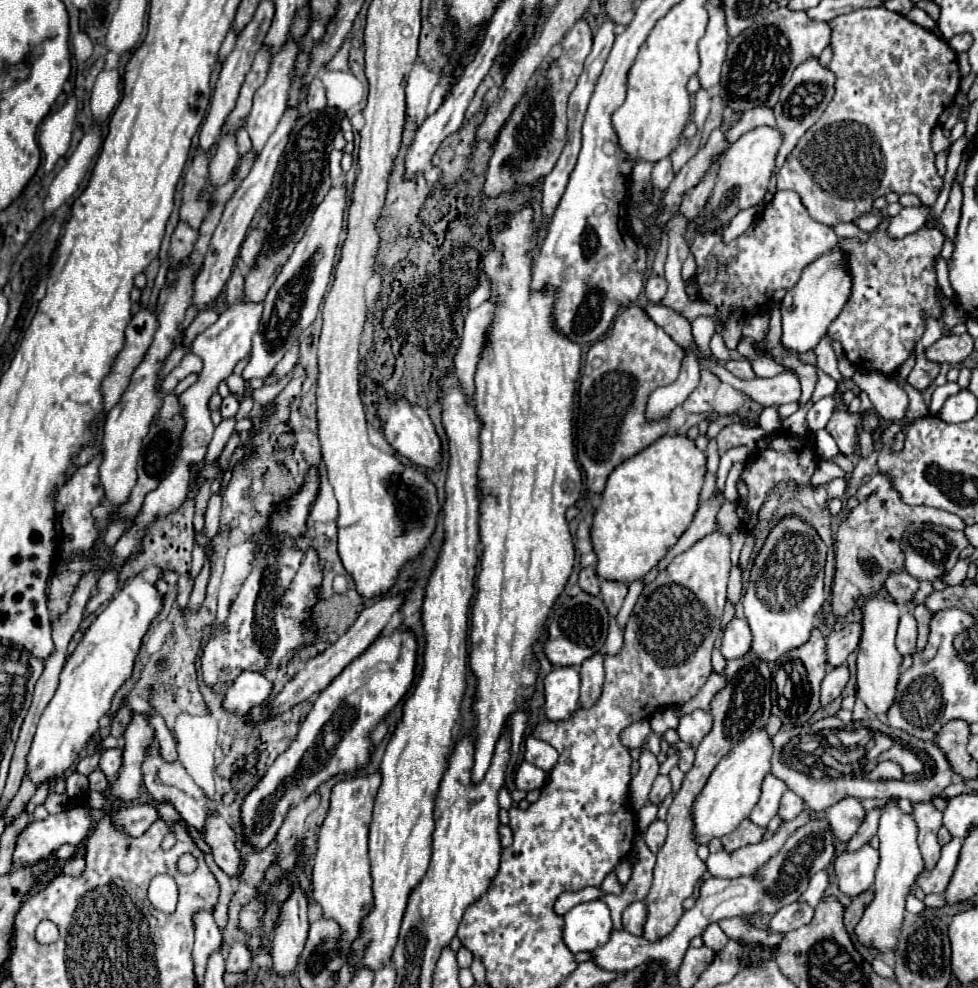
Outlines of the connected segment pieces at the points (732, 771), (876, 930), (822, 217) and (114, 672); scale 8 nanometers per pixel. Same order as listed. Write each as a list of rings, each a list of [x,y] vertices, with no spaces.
[[[759,728],[745,740],[741,740],[725,758],[721,758],[721,762],[709,776],[709,782],[705,784],[705,788],[701,790],[693,804],[695,834],[701,844],[707,844],[711,838],[721,838],[733,832],[741,824],[741,820],[749,816],[749,812],[753,810],[761,796],[763,778],[771,770],[771,756],[773,756],[771,736],[767,734],[767,730]]]
[[[887,804],[883,808],[877,836],[881,840],[881,862],[875,876],[875,898],[865,908],[863,918],[855,926],[855,934],[863,946],[875,948],[879,954],[885,954],[897,946],[905,918],[905,900],[911,894],[911,888],[917,882],[919,874],[923,872],[923,858],[917,846],[917,824],[913,822],[913,816],[901,812],[895,804]]]
[[[861,8],[833,18],[829,24],[833,26],[833,60],[829,70],[837,76],[835,96],[811,128],[811,138],[803,138],[787,156],[785,171],[781,168],[777,174],[776,188],[797,192],[809,216],[827,226],[855,222],[873,210],[875,198],[889,192],[897,192],[899,196],[915,194],[925,206],[933,206],[943,188],[943,178],[935,168],[931,132],[959,90],[957,54],[931,30],[885,8]]]
[[[137,574],[87,628],[85,636],[65,662],[57,692],[41,714],[33,746],[27,756],[27,772],[37,786],[45,780],[63,776],[71,768],[77,754],[85,748],[87,740],[97,732],[97,722],[109,710],[115,692],[125,684],[125,680],[131,678],[141,640],[151,622],[159,616],[161,608],[163,596],[157,586],[145,580],[143,574]]]

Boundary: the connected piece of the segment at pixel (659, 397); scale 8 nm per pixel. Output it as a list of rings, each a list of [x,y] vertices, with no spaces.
[[[687,354],[683,358],[683,366],[681,366],[679,378],[673,384],[669,384],[669,386],[653,390],[653,394],[649,396],[647,410],[645,410],[647,420],[649,422],[657,422],[661,418],[667,418],[673,408],[681,406],[689,398],[689,394],[697,388],[699,370],[701,368],[699,368],[699,362],[697,362],[695,354]]]

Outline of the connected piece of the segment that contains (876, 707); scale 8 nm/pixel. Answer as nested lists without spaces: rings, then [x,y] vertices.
[[[877,594],[869,598],[863,608],[863,620],[861,620],[863,634],[861,634],[861,644],[857,648],[857,696],[865,702],[871,714],[887,714],[897,696],[897,684],[901,674],[899,666],[903,662],[903,656],[897,652],[895,646],[899,614],[901,614],[901,606],[897,606],[885,594]]]

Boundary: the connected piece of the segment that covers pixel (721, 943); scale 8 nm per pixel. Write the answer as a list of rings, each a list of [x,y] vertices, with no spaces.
[[[719,924],[707,926],[707,928],[705,928],[705,934],[701,934],[701,938],[703,938],[705,946],[713,948],[717,954],[719,954],[719,952],[727,946],[727,942],[729,942],[729,938],[723,934],[723,930],[719,928]]]

